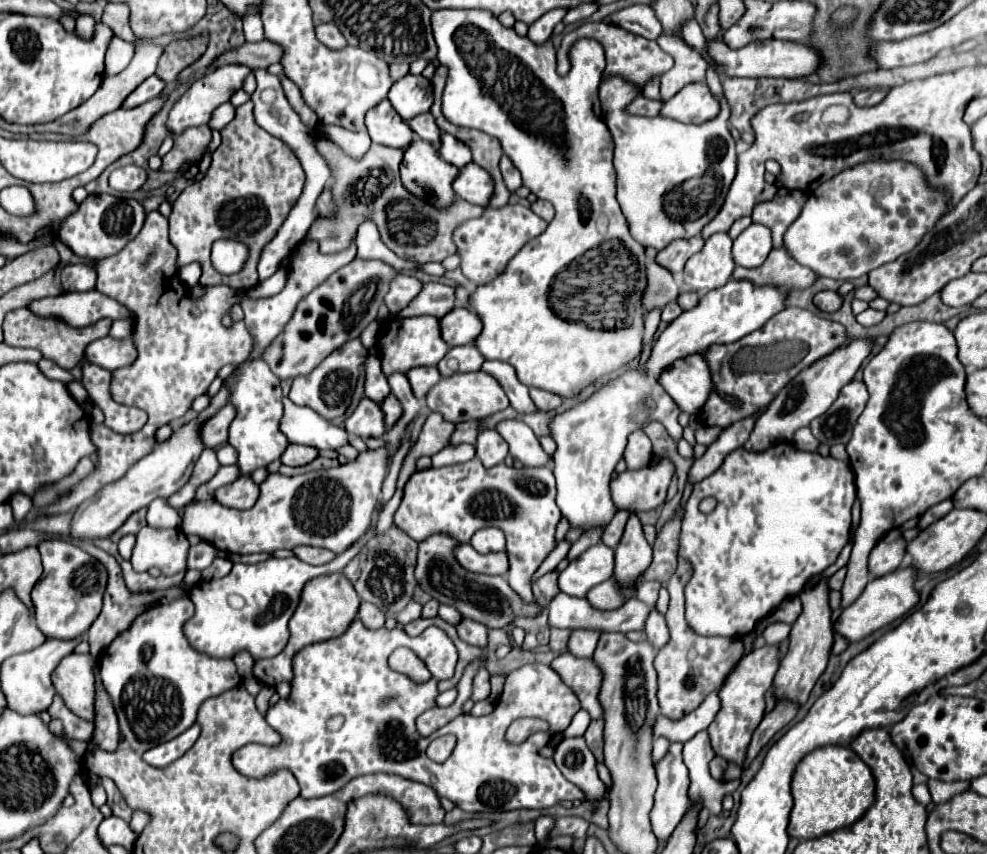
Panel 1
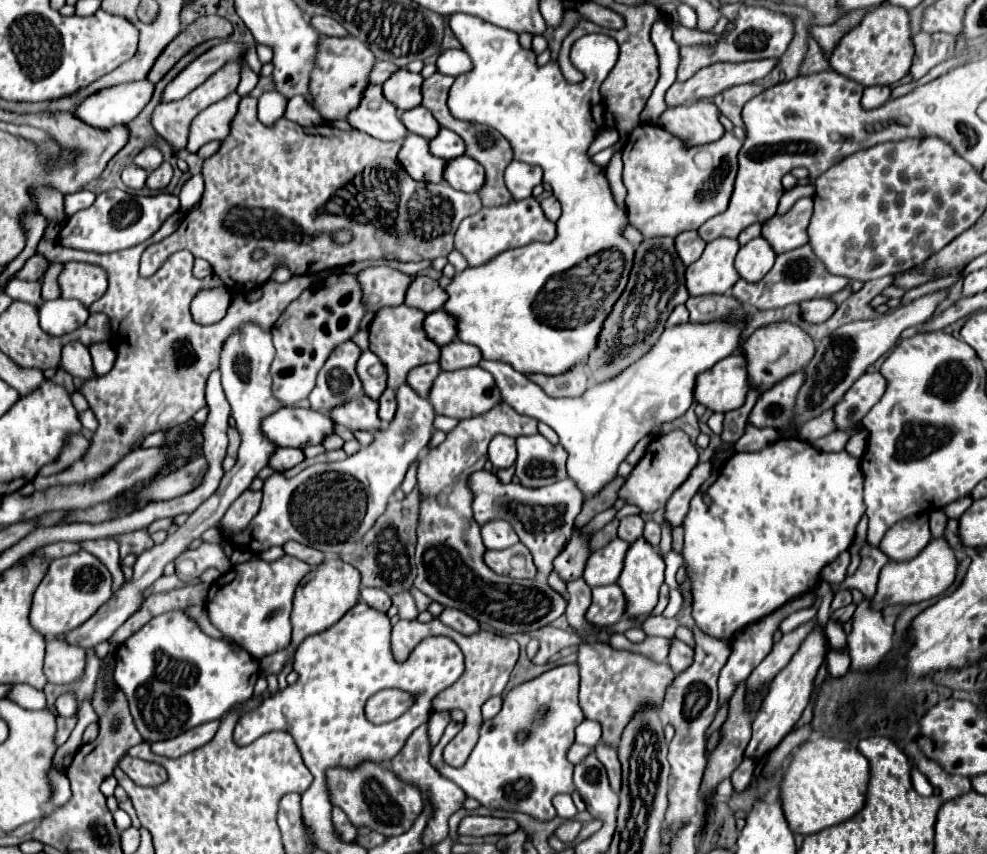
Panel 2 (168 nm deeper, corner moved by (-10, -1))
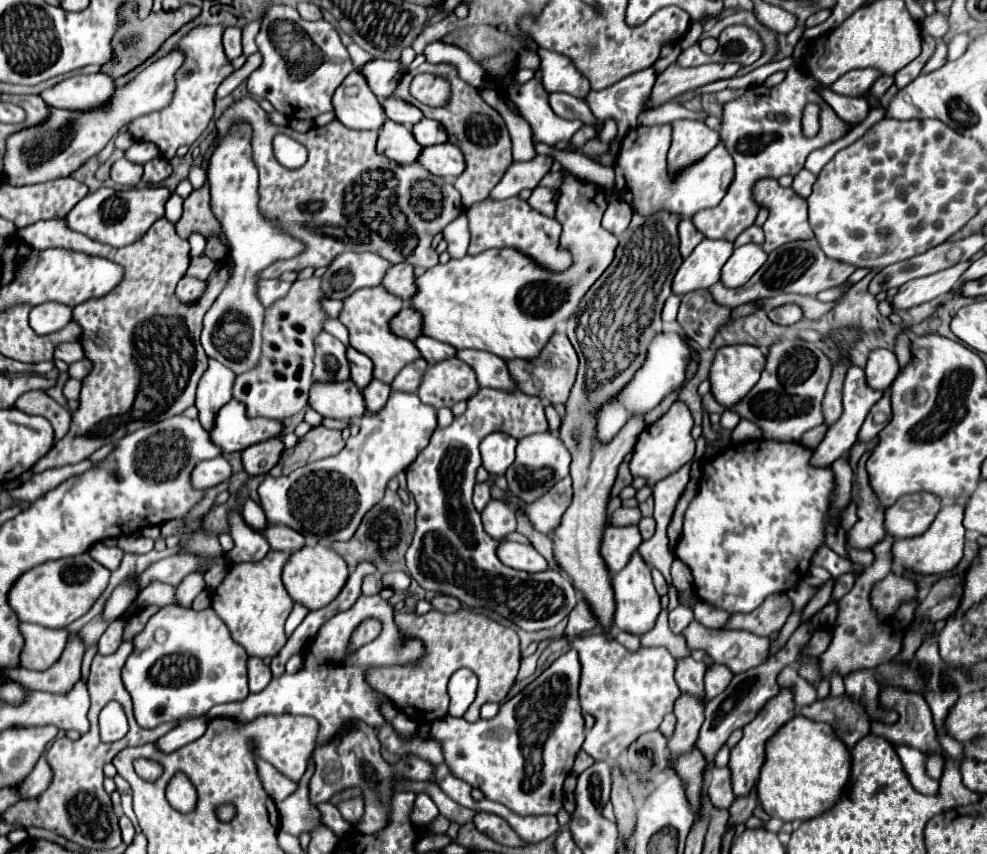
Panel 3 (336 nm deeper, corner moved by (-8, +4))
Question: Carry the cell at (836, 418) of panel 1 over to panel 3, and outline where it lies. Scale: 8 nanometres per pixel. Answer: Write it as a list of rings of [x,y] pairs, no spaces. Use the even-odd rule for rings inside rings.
[[[876,349],[868,355],[868,363],[866,363],[866,383],[868,387],[872,387],[874,391],[886,391],[890,387],[890,383],[894,381],[894,377],[898,375],[898,359],[892,351],[888,349]]]

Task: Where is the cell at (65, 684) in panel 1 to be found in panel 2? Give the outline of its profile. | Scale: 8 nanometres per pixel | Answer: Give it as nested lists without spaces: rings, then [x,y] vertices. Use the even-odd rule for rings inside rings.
[[[46,638],[46,658],[44,674],[52,684],[74,682],[86,664],[84,648],[72,646],[62,638]]]

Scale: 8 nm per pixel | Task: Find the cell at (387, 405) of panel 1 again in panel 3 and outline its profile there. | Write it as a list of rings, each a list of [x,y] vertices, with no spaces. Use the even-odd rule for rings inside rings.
[[[374,379],[374,381],[362,391],[362,395],[364,395],[364,401],[366,401],[366,409],[368,409],[370,413],[380,411],[380,409],[386,405],[386,399],[390,397],[390,385]]]

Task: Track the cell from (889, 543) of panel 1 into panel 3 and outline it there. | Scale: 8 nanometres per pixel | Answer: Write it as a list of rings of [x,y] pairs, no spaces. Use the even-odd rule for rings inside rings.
[[[914,493],[898,499],[892,507],[886,509],[884,527],[886,533],[894,539],[908,539],[924,535],[932,521],[936,519],[942,503],[932,493]]]

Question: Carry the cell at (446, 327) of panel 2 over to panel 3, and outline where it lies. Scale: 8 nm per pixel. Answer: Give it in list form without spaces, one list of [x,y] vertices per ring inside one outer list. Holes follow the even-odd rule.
[[[404,307],[390,323],[392,331],[396,335],[402,335],[404,339],[418,339],[422,335],[422,317],[418,317],[418,311],[414,311],[414,307]]]

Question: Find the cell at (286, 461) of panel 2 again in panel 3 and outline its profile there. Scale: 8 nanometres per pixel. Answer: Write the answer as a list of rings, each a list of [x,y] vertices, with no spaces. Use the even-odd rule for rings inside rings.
[[[268,439],[256,445],[250,445],[248,449],[242,451],[242,463],[248,475],[266,475],[274,463],[282,457],[284,443],[282,439]]]

